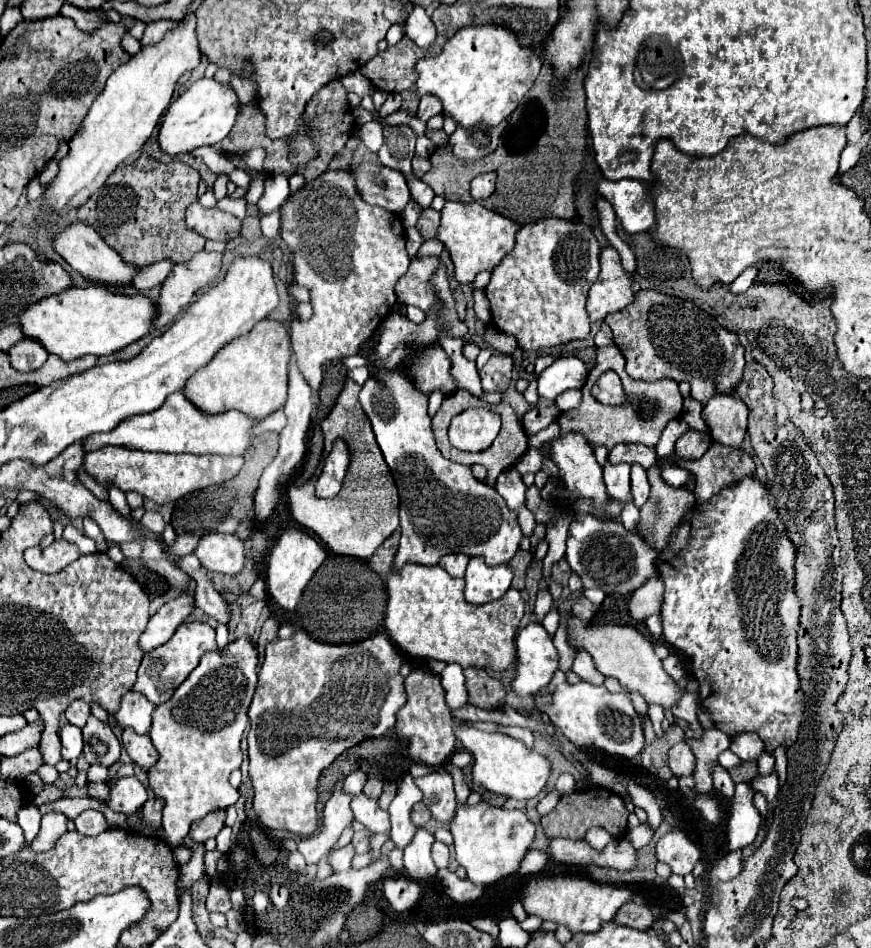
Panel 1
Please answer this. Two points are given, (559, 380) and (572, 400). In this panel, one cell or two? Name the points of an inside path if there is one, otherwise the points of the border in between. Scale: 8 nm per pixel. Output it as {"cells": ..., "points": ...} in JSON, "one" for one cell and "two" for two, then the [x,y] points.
{"cells":"two","points":[[555,402],[556,398],[560,394],[562,394],[564,390],[569,390],[572,388],[581,389]]}

